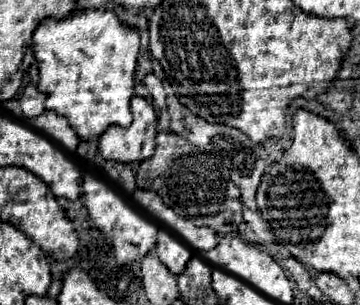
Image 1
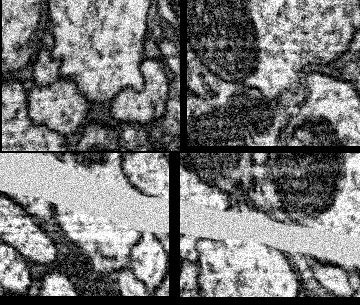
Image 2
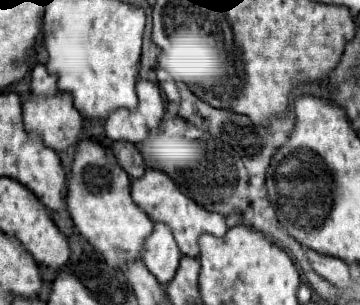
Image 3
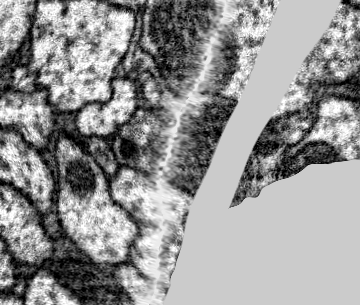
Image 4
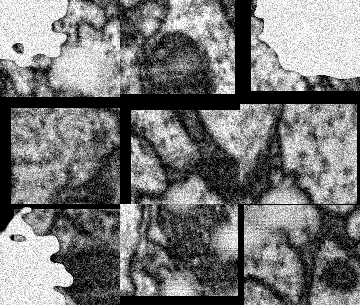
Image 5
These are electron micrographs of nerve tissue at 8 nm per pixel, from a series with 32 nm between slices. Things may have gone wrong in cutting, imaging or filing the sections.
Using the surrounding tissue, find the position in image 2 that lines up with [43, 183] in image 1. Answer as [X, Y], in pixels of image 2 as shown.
[18, 208]

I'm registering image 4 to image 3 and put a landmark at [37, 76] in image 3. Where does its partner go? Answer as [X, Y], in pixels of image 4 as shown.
[16, 76]

